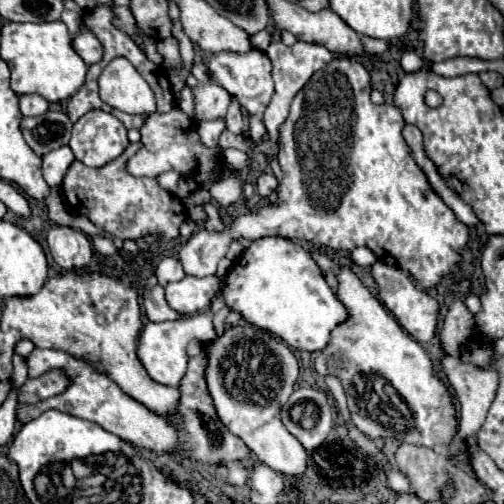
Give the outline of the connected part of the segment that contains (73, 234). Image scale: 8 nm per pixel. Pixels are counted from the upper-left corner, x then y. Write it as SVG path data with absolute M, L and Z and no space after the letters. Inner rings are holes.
M52 226L46 240L52 258L60 268L80 272L90 266L92 246L84 232L66 226Z

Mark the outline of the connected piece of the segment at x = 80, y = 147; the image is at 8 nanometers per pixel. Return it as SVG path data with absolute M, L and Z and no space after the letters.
M90 110L84 114L74 124L70 138L76 160L92 168L100 168L118 158L128 144L124 124L104 110Z

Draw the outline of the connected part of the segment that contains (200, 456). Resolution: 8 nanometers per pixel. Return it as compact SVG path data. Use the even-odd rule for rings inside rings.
M206 346L202 348L202 352L194 358L190 358L188 362L188 372L180 382L180 406L178 412L184 418L184 426L182 430L178 430L174 424L166 422L162 416L152 414L146 406L142 406L140 402L136 402L134 398L126 396L120 386L116 382L112 382L106 374L96 372L90 364L86 364L84 360L78 360L62 350L42 350L42 348L34 348L32 354L26 358L28 362L28 378L38 378L48 370L64 370L64 374L68 376L70 384L66 386L66 390L62 394L56 394L52 398L40 400L36 404L22 404L18 402L16 406L16 418L24 424L30 422L32 418L36 418L38 414L42 414L44 410L56 408L60 412L72 414L76 418L84 418L90 422L100 424L104 430L120 436L126 442L132 442L136 446L154 450L154 452L170 452L170 450L184 450L188 456L192 456L194 460L200 460L202 464L226 464L226 462L240 462L244 458L248 458L248 448L246 444L236 438L218 418L214 404L212 404L212 396L208 394L206 388L206 378L204 378L204 370L208 366L208 354L206 354Z

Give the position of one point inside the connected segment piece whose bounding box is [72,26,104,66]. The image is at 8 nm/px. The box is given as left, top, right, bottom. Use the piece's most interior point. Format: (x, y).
(89, 49)

